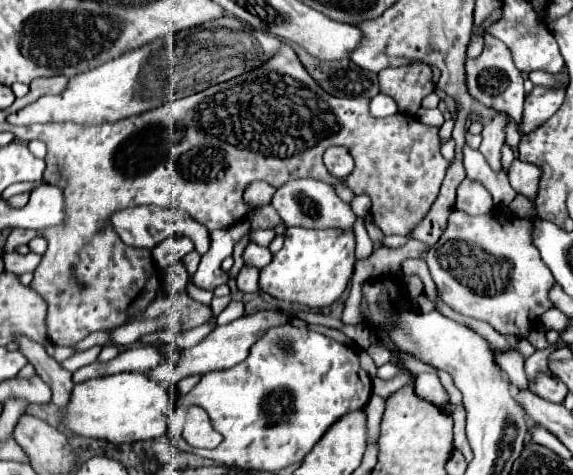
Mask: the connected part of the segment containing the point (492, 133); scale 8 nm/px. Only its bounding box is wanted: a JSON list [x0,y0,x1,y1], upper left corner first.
[480,117,504,171]

